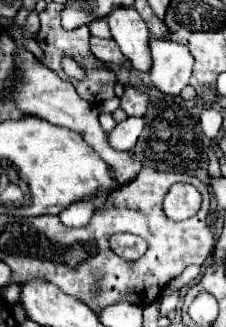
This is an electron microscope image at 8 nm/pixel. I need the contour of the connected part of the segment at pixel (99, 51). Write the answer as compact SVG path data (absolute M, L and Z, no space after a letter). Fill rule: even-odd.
M90 36L90 52L96 56L100 62L106 64L124 64L124 54L120 52L118 44L114 40L102 40L96 36Z

